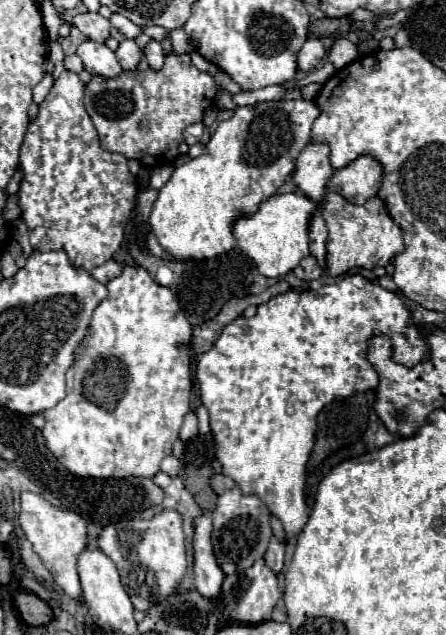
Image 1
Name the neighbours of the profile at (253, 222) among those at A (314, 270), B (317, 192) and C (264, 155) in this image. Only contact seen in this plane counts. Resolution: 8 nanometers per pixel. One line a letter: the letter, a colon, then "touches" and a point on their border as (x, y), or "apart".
A: touches (300, 261)
B: touches (309, 198)
C: touches (249, 215)

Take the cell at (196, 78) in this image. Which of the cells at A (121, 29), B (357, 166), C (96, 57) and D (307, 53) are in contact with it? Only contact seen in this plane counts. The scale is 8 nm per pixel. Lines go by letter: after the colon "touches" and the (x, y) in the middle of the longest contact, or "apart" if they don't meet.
A: apart
B: apart
C: touches (108, 77)
D: apart

